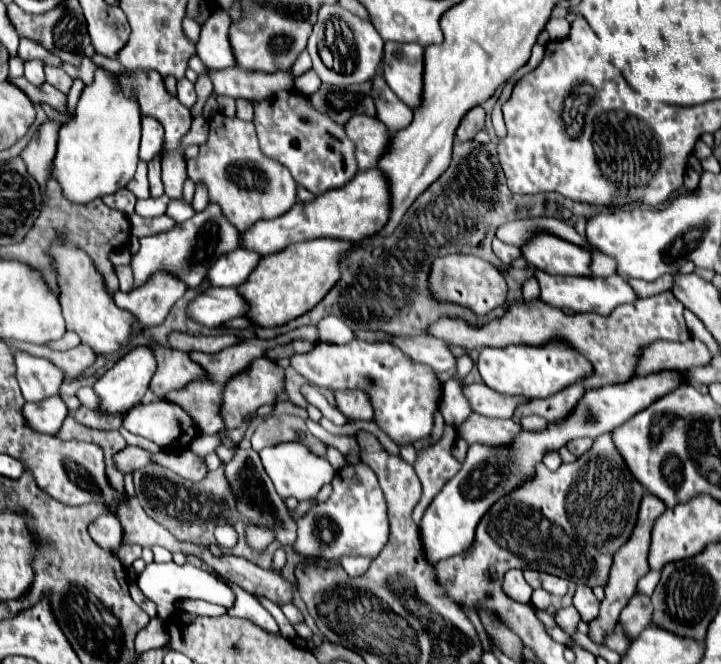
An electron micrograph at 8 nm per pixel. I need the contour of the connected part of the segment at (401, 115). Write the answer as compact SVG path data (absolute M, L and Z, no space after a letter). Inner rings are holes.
M380 76L374 78L372 96L376 100L378 118L388 126L390 132L398 132L412 122L414 112L404 102L398 100L398 96L388 88L388 84Z

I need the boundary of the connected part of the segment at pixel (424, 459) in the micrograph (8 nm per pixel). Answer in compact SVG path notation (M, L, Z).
M446 424L444 434L436 444L430 444L416 452L414 469L422 485L422 495L414 508L414 522L420 524L424 510L434 500L444 484L460 470L460 462L452 456L452 446L456 442L456 428Z

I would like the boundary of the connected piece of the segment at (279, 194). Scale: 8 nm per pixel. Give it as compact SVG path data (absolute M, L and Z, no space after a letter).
M216 114L210 124L216 124L210 130L210 138L200 146L196 158L188 160L188 178L208 188L208 202L220 206L240 236L258 220L272 220L288 212L296 202L296 182L288 170L260 152L254 124L222 114Z

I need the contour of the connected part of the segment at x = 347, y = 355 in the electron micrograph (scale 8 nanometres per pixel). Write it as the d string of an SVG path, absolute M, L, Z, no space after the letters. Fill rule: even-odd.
M352 340L344 346L318 342L312 352L290 356L292 368L302 374L310 384L324 388L364 388L374 406L374 418L382 432L396 444L412 444L432 432L432 416L442 396L442 384L430 368L412 364L396 346L388 342L362 342Z

